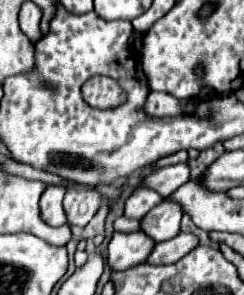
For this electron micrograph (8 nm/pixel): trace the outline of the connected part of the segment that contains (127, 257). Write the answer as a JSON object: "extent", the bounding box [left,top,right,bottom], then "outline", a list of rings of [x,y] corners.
{"extent":[106,231,154,271],"outline":[[[142,231],[114,233],[106,251],[108,267],[112,271],[120,271],[120,269],[130,269],[134,265],[140,265],[146,261],[152,247],[154,241],[150,241],[150,237],[146,237],[146,233]]]}

